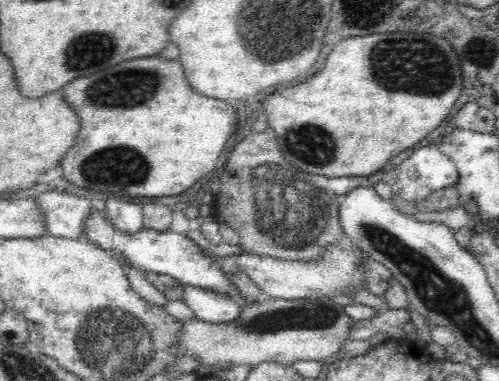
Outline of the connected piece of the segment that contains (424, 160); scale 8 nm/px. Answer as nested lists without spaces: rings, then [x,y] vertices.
[[[426,145],[418,149],[413,148],[404,155],[402,163],[397,166],[397,176],[391,182],[391,190],[395,197],[418,202],[425,200],[428,194],[449,185],[457,185],[459,172],[455,162],[444,153],[440,152],[437,146]]]

